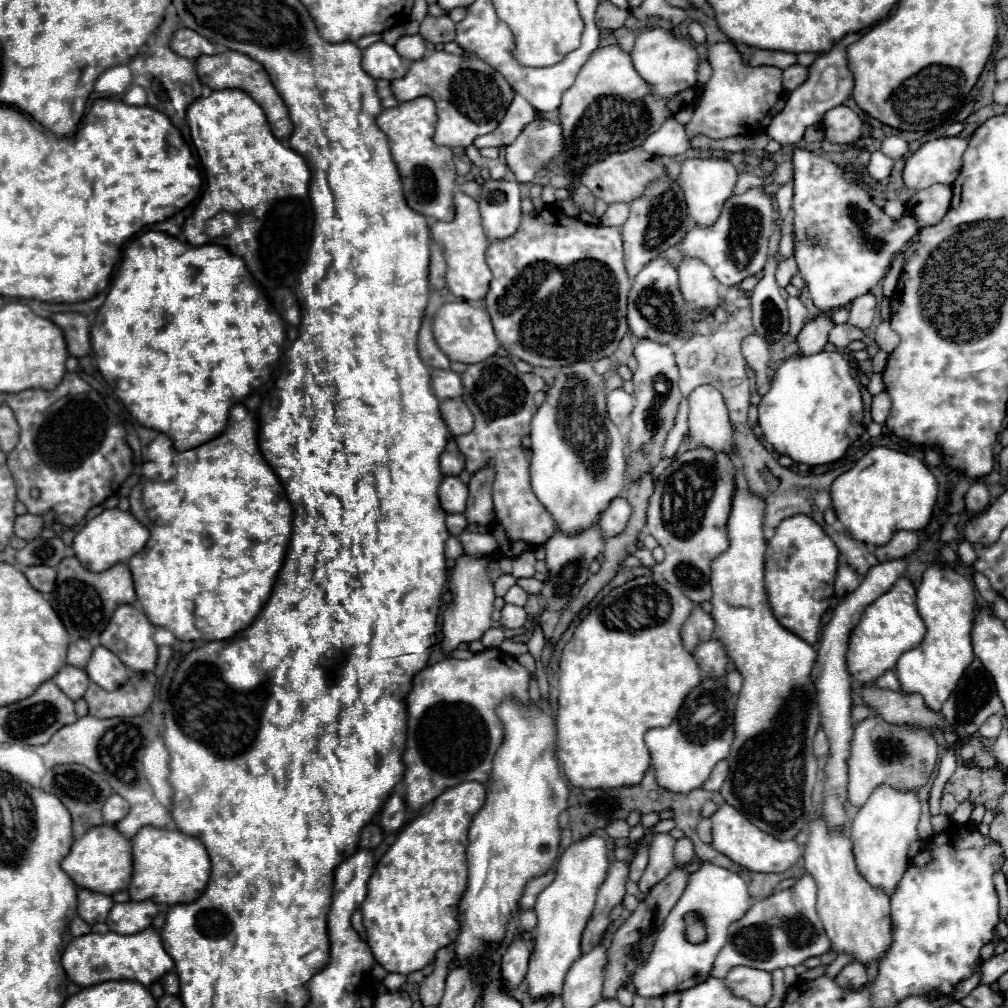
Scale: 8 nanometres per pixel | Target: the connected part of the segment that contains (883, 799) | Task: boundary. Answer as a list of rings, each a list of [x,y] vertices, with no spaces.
[[[879,786],[865,802],[865,806],[857,810],[853,818],[849,836],[853,840],[853,856],[859,874],[873,888],[883,888],[887,896],[895,892],[899,880],[903,878],[903,872],[909,866],[907,850],[909,850],[909,842],[919,838],[917,834],[919,818],[921,818],[921,802],[917,800],[917,794],[899,792],[889,786]]]

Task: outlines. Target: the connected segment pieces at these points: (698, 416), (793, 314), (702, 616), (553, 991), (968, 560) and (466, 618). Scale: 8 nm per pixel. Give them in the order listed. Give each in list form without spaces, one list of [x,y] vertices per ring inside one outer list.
[[[699,386],[689,394],[689,438],[719,452],[731,450],[731,422],[723,396],[713,386]]]
[[[787,298],[787,306],[789,306],[789,336],[795,340],[795,336],[801,332],[805,318],[807,318],[807,308],[803,306],[803,302],[799,298]]]
[[[695,606],[689,620],[681,628],[681,638],[683,638],[685,650],[695,652],[695,644],[699,644],[699,640],[711,640],[711,636],[713,636],[711,614],[703,612],[701,606]]]
[[[589,836],[571,844],[557,862],[553,884],[539,894],[535,904],[535,914],[539,920],[535,928],[535,950],[529,958],[529,970],[525,976],[533,1000],[559,996],[563,990],[565,974],[581,956],[581,934],[595,908],[597,890],[607,876],[607,854],[605,840],[599,836]]]
[[[967,540],[960,541],[957,549],[959,561],[962,565],[973,565],[977,559],[973,546]]]
[[[465,554],[455,562],[451,582],[449,582],[453,602],[445,610],[443,628],[441,628],[443,630],[441,648],[447,656],[451,656],[451,652],[457,650],[457,646],[461,642],[479,640],[483,636],[483,632],[487,628],[491,628],[491,612],[493,612],[495,594],[493,594],[493,584],[487,578],[487,564],[489,564],[489,560],[485,560],[485,558],[471,560]]]

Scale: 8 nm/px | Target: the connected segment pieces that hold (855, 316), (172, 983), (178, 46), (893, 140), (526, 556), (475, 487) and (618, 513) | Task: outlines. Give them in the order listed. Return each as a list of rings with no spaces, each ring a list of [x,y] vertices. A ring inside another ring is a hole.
[[[867,292],[863,296],[859,296],[857,300],[853,300],[851,304],[851,316],[849,316],[849,324],[865,330],[871,326],[873,318],[877,312],[877,298],[873,292]]]
[[[169,972],[161,978],[161,984],[163,984],[163,990],[165,994],[171,994],[171,996],[177,996],[179,994],[179,978],[175,972]]]
[[[179,28],[173,32],[171,36],[171,42],[169,42],[171,50],[179,56],[185,56],[185,58],[199,58],[203,54],[215,54],[217,48],[203,36],[199,36],[197,32],[189,30],[189,28]]]
[[[889,136],[889,138],[883,140],[881,152],[883,152],[885,156],[889,156],[891,160],[901,160],[903,156],[909,154],[909,142],[905,142],[905,140],[899,138],[899,136]]]
[[[523,552],[517,560],[515,560],[515,566],[513,566],[513,576],[515,578],[527,578],[527,576],[533,576],[535,574],[535,554],[533,552]]]
[[[483,468],[481,472],[473,474],[469,482],[469,500],[465,518],[469,524],[489,526],[493,518],[493,502],[491,502],[491,482],[493,482],[493,470]]]
[[[617,498],[611,502],[611,506],[603,512],[601,520],[599,520],[599,530],[603,534],[603,538],[613,538],[617,534],[621,534],[629,522],[631,516],[631,506],[627,504],[625,498]]]

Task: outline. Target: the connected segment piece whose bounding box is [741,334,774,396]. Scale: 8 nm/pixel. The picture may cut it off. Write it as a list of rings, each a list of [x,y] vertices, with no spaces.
[[[757,334],[748,335],[742,342],[741,350],[747,364],[757,374],[757,394],[765,396],[771,386],[771,378],[774,372],[770,368],[770,350],[767,341]]]

